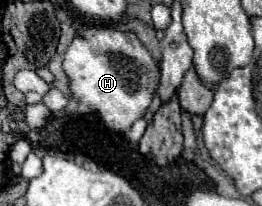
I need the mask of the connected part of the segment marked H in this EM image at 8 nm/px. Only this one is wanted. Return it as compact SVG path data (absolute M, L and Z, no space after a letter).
M108 27L78 29L68 47L68 55L64 55L62 67L68 75L74 101L92 107L106 127L118 133L130 129L132 123L146 113L160 81L160 67L140 39L132 31Z

